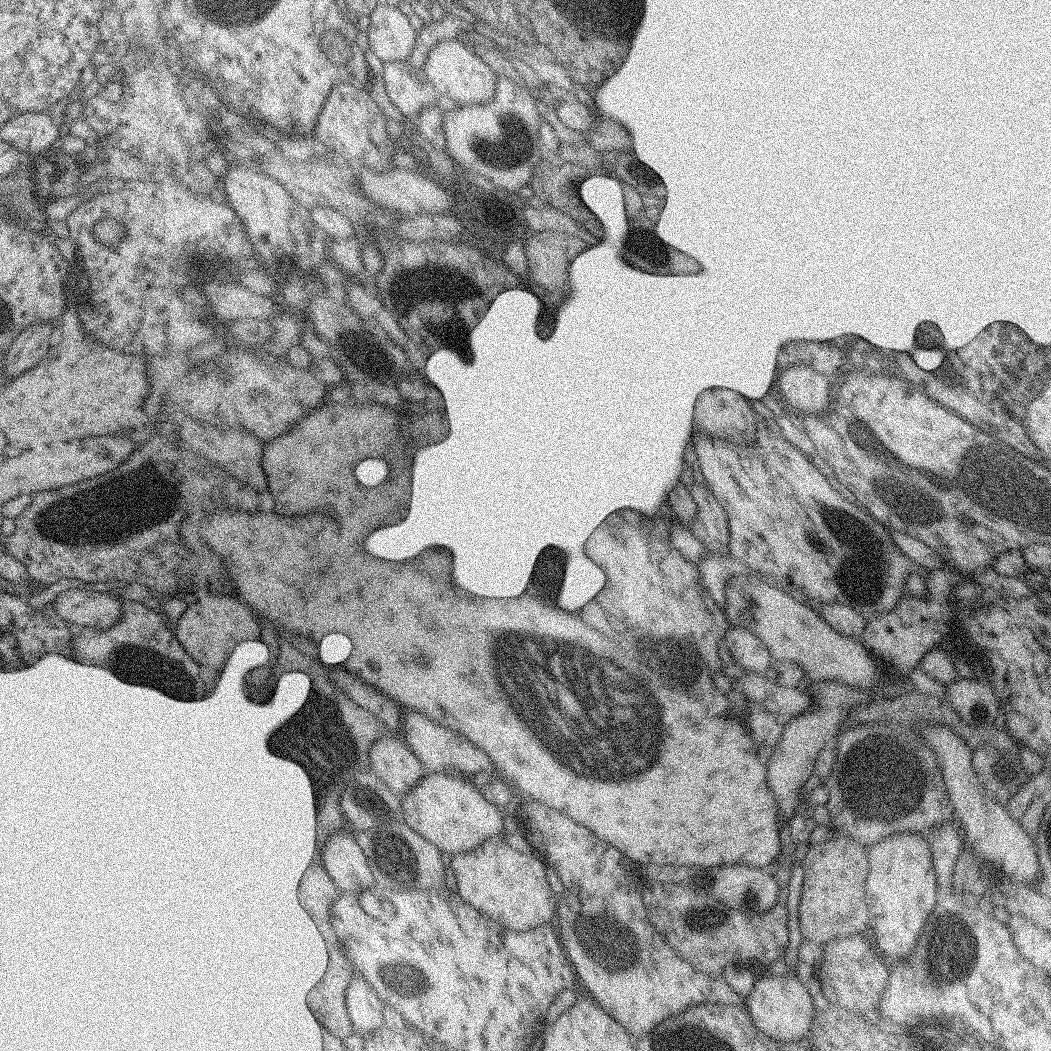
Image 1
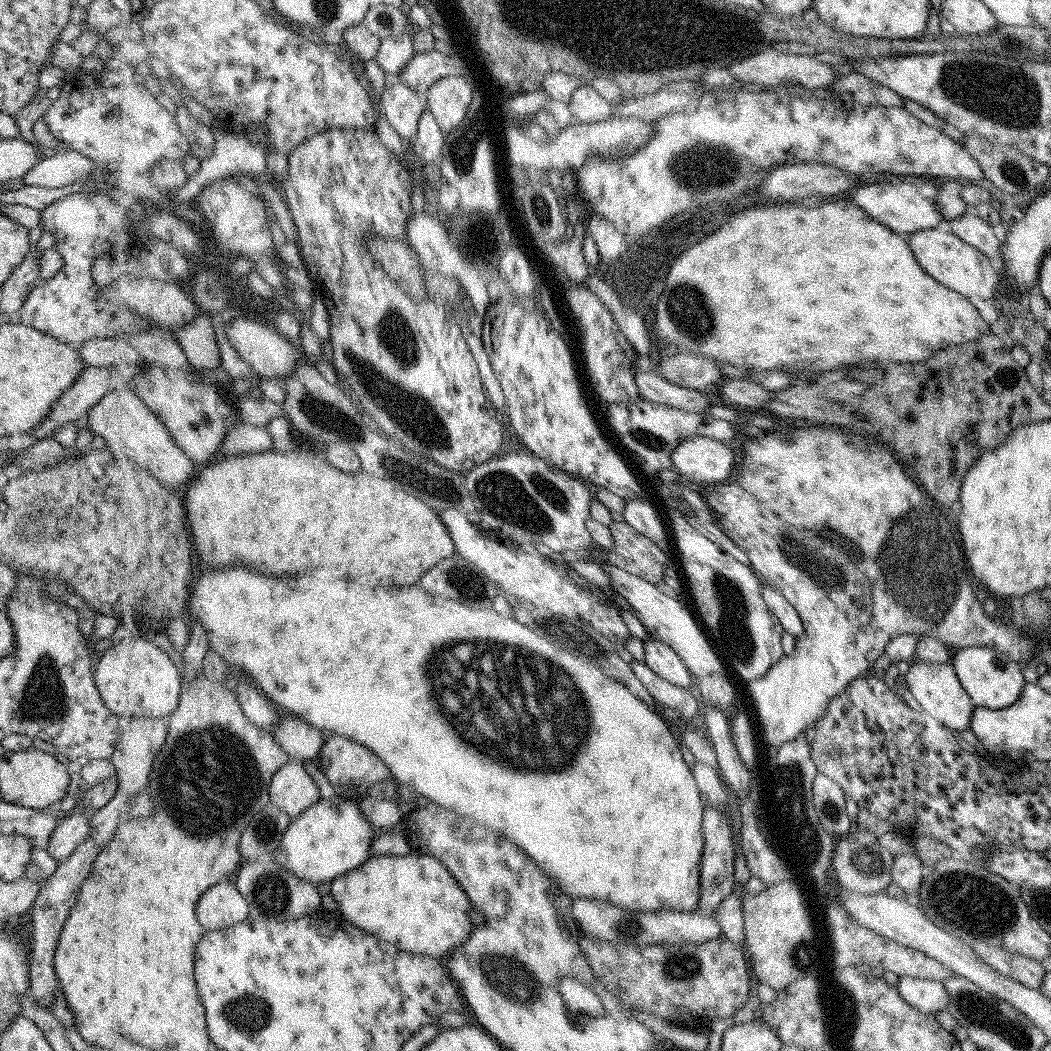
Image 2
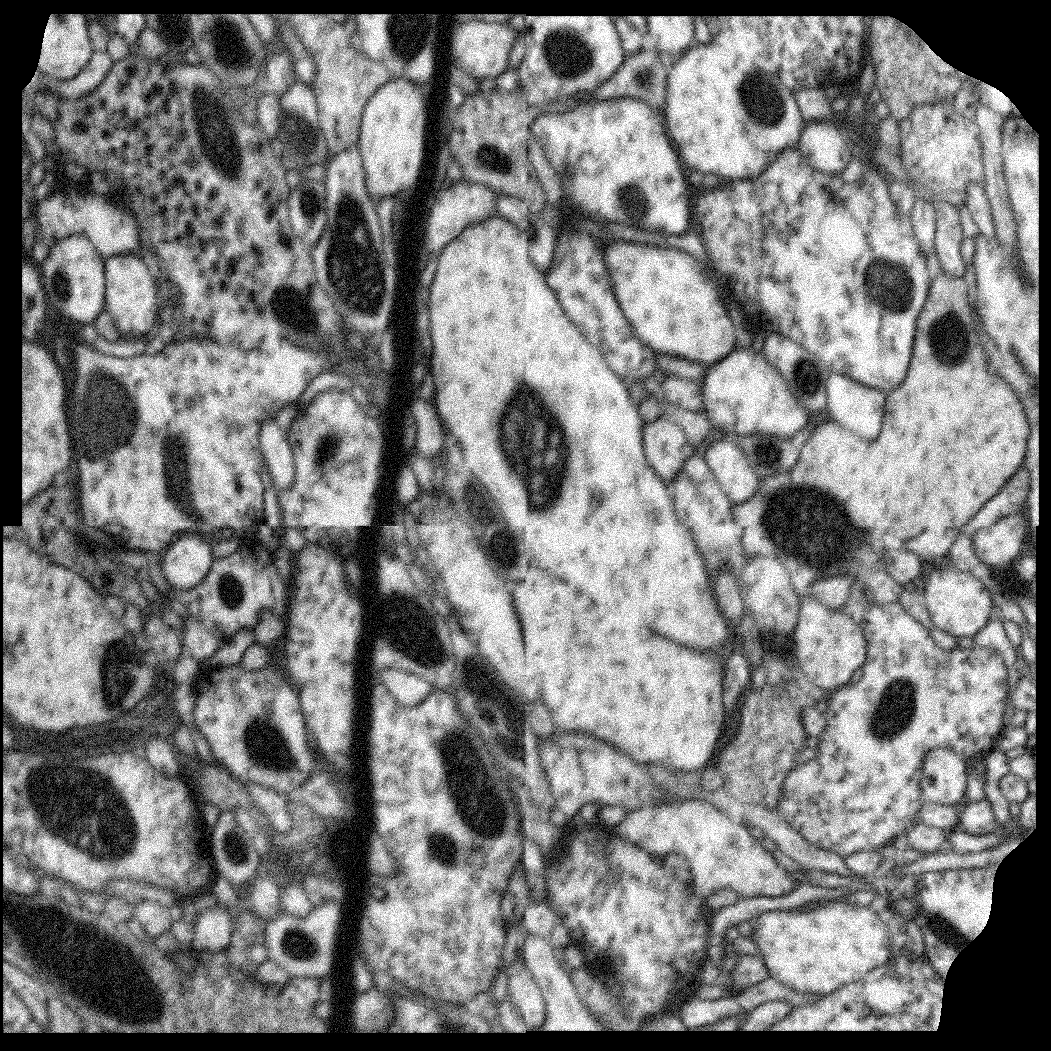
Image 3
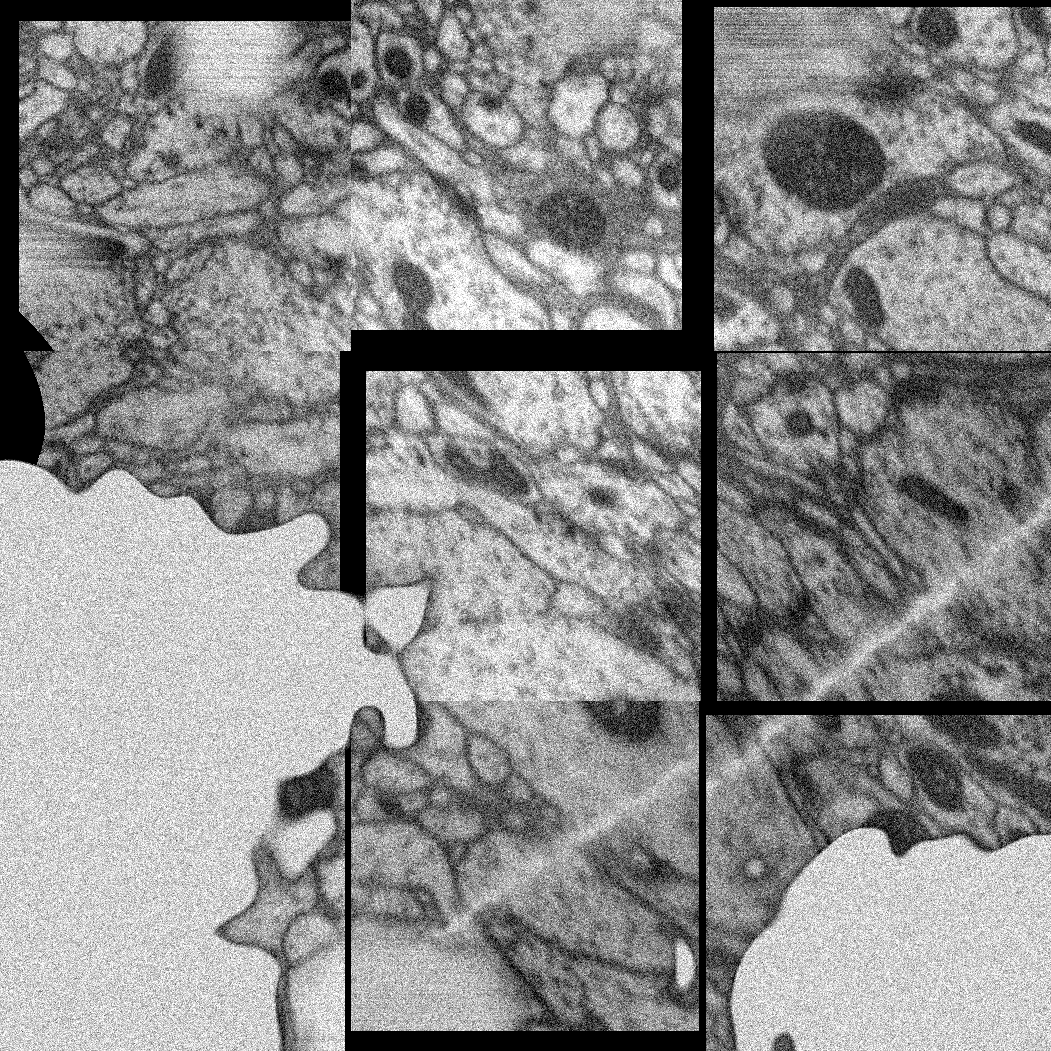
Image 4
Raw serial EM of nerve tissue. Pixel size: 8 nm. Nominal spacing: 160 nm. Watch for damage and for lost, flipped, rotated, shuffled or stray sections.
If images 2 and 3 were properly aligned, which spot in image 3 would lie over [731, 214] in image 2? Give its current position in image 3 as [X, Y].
[66, 746]

